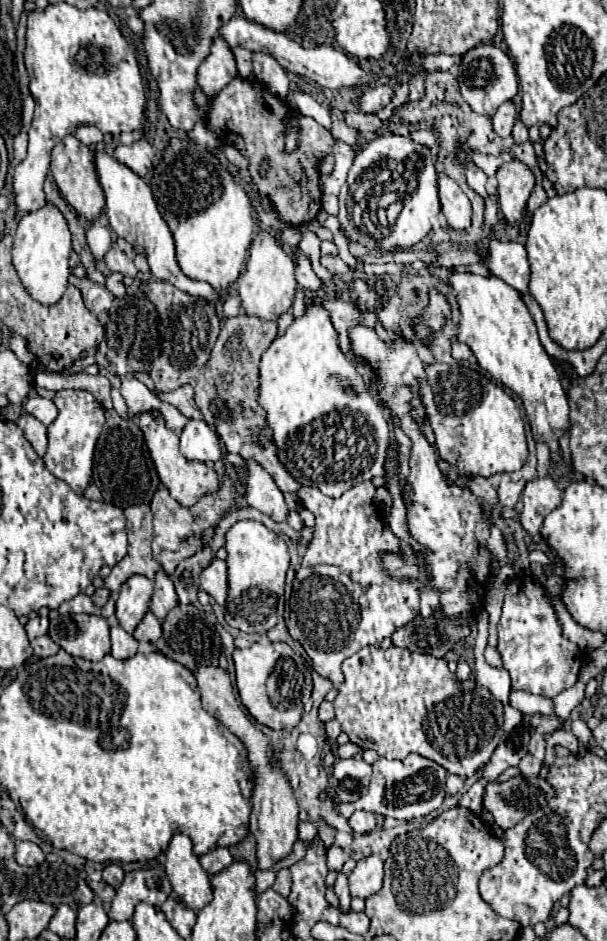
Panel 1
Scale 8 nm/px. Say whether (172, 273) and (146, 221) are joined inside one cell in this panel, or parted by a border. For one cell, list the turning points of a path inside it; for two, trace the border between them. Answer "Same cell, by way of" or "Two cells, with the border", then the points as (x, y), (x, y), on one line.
Same cell, by way of (160, 247)

